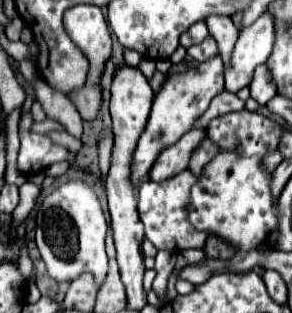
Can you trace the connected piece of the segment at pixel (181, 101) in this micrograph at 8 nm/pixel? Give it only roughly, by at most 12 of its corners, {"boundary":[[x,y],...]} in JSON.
{"boundary":[[219,53],[167,79],[133,157],[135,187],[223,91]]}

